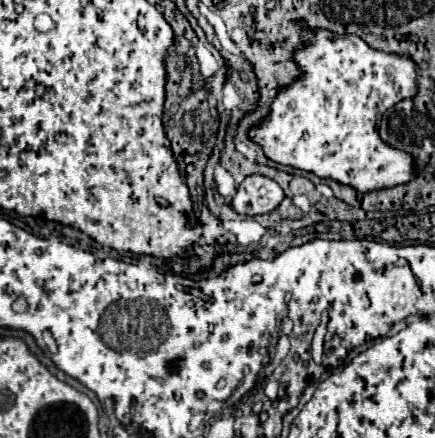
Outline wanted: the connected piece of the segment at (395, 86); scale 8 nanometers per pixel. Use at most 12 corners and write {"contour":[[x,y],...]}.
{"contour":[[316,30],[250,138],[360,192],[412,180],[378,122],[414,62]]}

